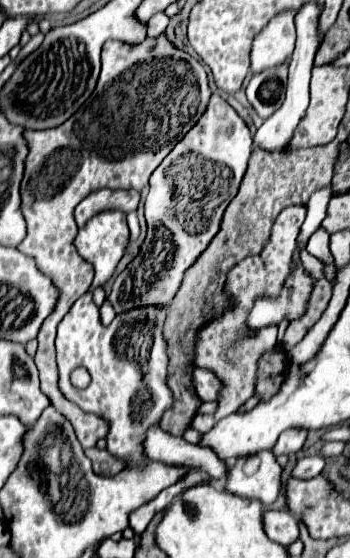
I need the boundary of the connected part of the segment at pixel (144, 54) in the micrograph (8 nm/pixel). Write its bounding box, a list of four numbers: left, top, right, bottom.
[19,33,211,449]

